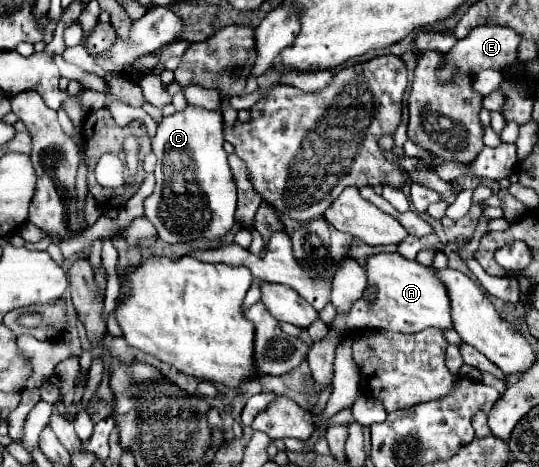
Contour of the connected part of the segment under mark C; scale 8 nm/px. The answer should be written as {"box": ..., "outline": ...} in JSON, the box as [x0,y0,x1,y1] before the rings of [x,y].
{"box":[144,104,236,244],"outline":[[[188,104],[182,112],[166,116],[152,138],[152,150],[158,156],[156,188],[144,208],[158,236],[166,244],[224,236],[234,224],[236,182],[224,152],[222,108],[204,110]]]}

